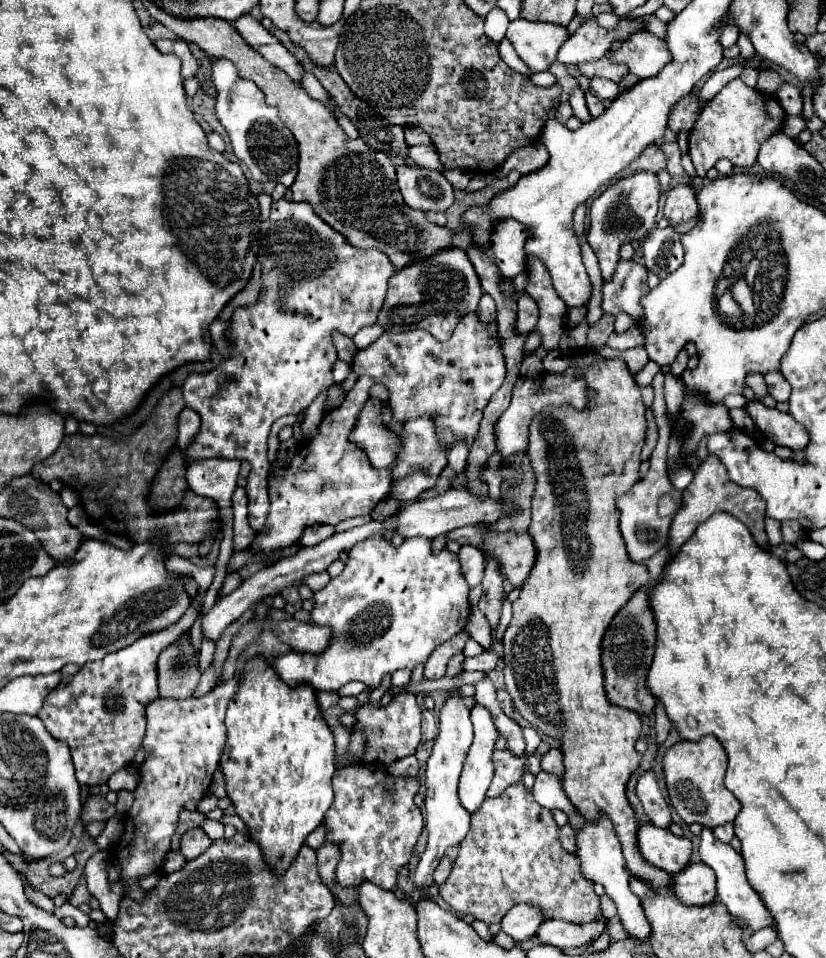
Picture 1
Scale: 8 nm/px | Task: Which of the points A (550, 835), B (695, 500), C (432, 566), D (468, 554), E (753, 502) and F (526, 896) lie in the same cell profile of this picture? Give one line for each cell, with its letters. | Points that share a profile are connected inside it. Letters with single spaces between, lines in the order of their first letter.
A F
B E
C
D

